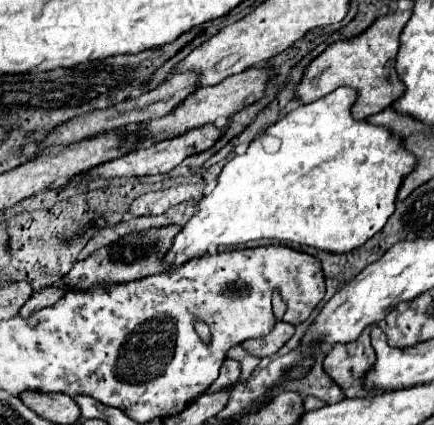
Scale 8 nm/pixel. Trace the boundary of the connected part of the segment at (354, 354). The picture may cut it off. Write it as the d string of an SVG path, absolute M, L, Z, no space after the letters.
M369 328L361 334L361 340L353 344L335 344L323 362L325 372L343 388L347 398L367 396L361 388L361 378L375 362L375 350L371 346Z

